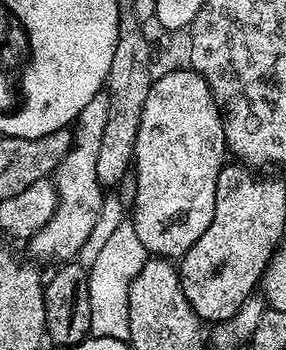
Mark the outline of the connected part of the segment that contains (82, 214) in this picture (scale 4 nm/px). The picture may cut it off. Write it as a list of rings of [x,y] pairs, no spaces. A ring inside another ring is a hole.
[[[102,90],[95,94],[97,100],[91,98],[87,106],[77,116],[72,129],[74,138],[73,149],[63,158],[57,167],[55,183],[57,185],[57,213],[33,235],[27,248],[37,260],[57,260],[53,262],[69,262],[73,256],[89,240],[89,235],[97,228],[97,219],[101,216],[101,195],[103,189],[95,174],[95,164],[99,159],[99,142],[103,139],[103,129],[107,126],[107,110],[109,109],[109,94]]]

